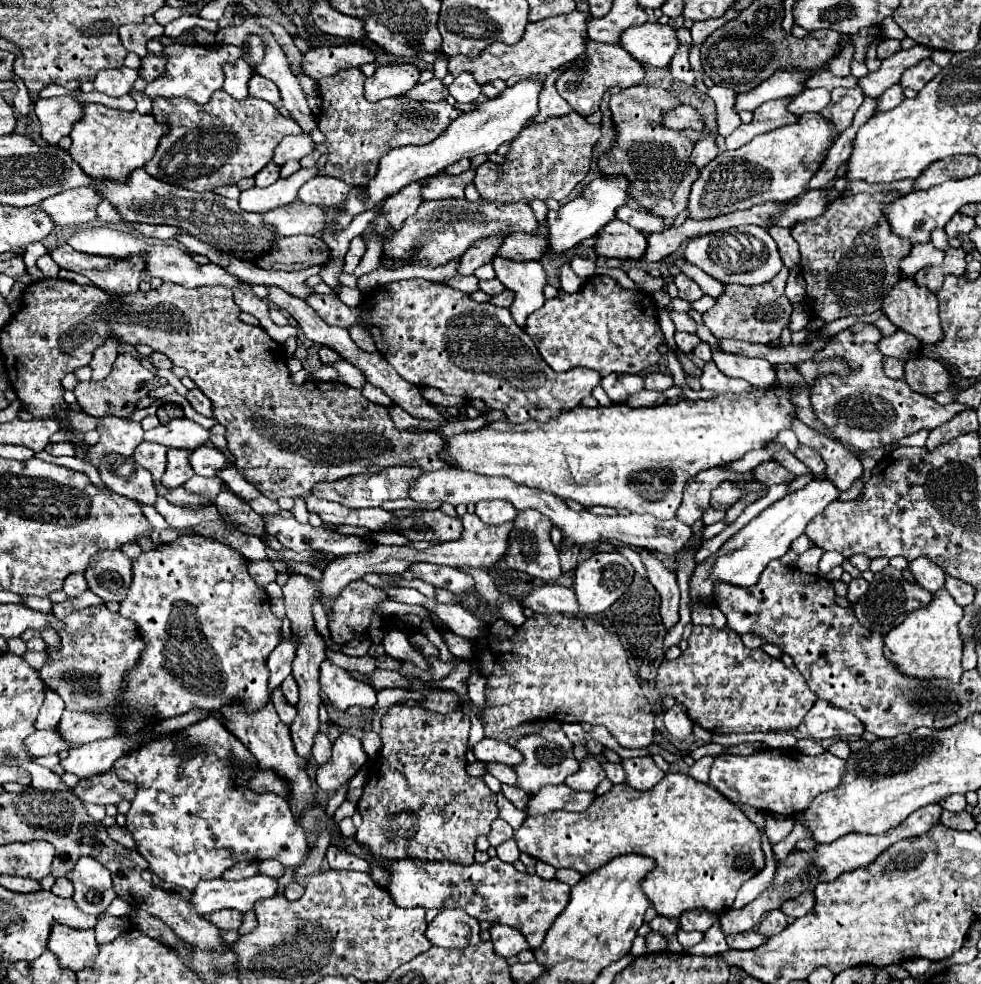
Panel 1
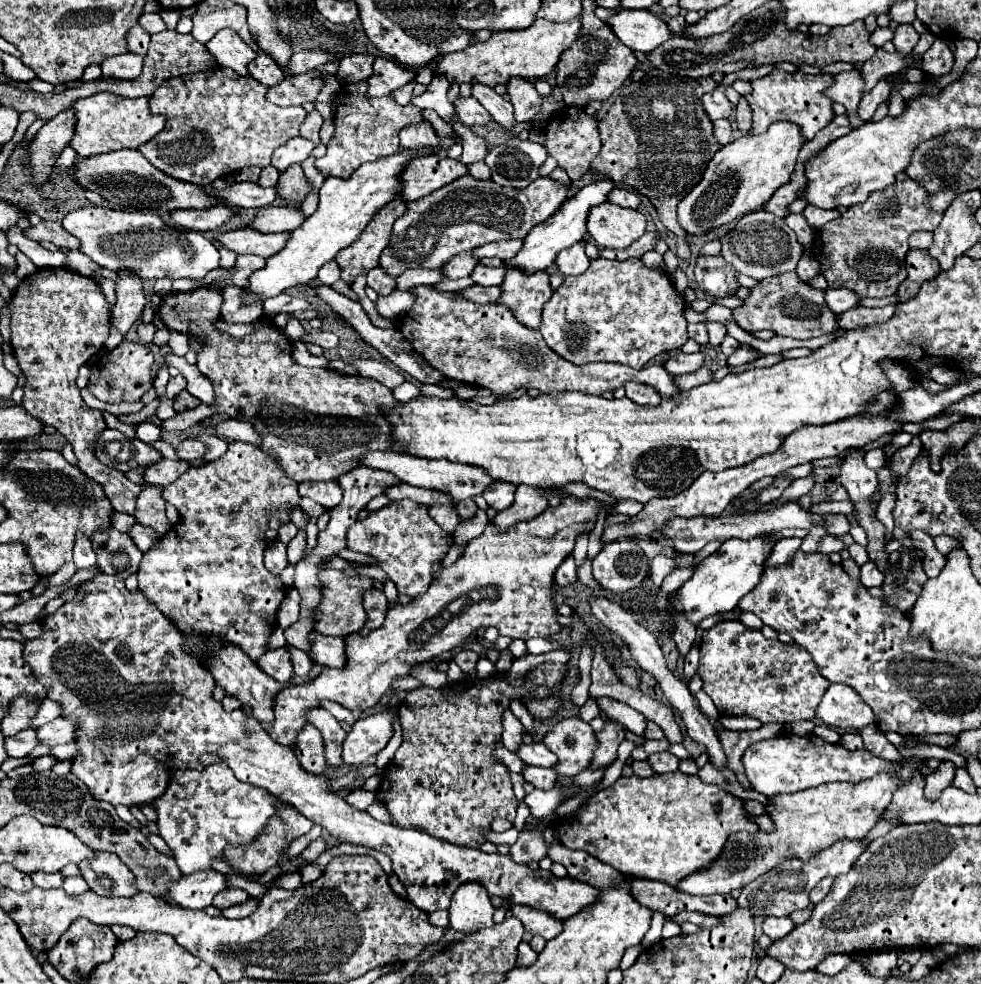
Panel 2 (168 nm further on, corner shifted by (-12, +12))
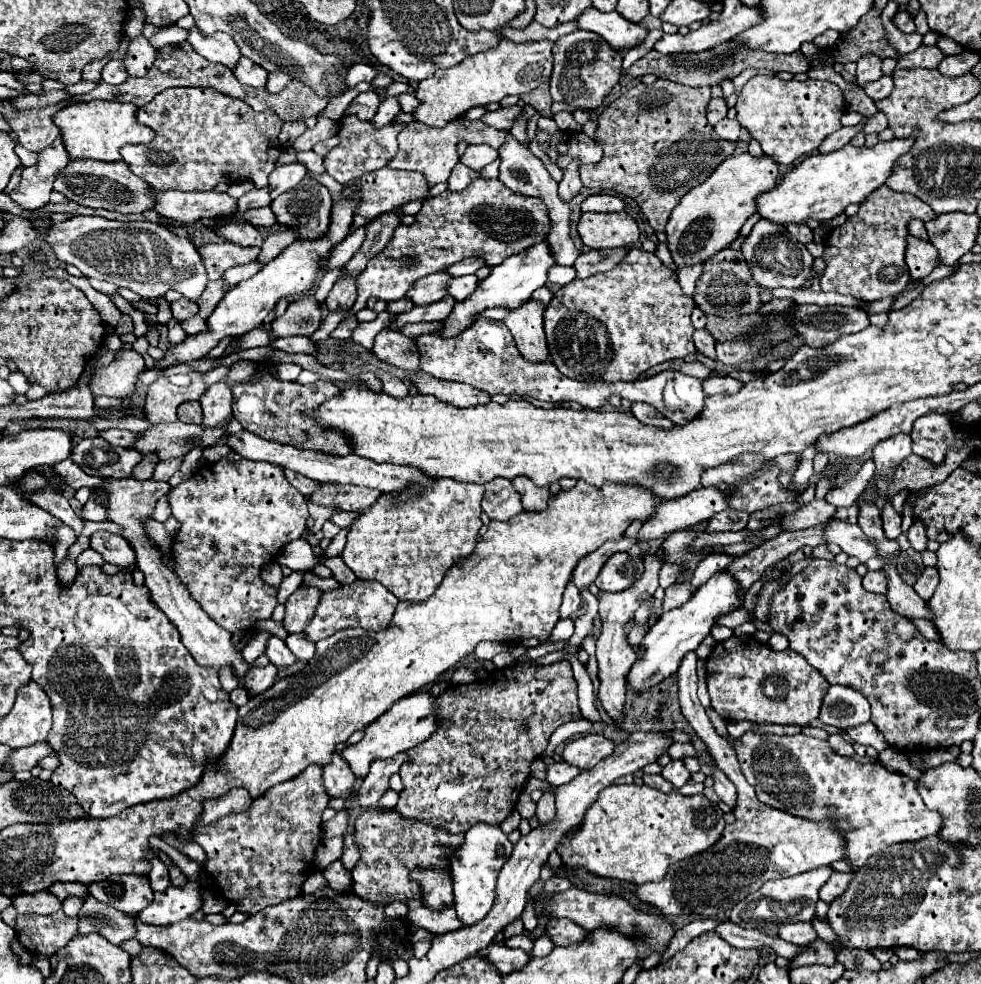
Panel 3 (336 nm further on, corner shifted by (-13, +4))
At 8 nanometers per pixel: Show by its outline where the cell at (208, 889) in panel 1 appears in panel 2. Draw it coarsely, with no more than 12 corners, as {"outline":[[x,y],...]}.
{"outline":[[216,870],[170,882],[166,900],[204,910],[226,888]]}

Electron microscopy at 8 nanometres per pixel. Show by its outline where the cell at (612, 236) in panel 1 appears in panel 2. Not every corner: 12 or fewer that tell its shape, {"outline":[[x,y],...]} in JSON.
{"outline":[[612,202],[588,214],[598,248],[626,248],[646,232],[638,210]]}

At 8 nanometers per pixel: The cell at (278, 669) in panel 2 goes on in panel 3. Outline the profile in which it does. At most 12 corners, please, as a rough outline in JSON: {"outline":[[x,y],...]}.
{"outline":[[277,666],[251,668],[245,674],[249,696],[261,694],[277,680]]}

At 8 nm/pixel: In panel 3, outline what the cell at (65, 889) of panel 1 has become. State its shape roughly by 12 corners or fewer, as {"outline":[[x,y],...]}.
{"outline":[[69,896],[63,902],[67,916],[77,916],[83,900]]}

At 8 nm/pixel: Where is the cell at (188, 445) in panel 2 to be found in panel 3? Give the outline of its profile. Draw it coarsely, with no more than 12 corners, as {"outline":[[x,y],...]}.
{"outline":[[165,460],[155,466],[153,480],[169,480],[181,460]]}

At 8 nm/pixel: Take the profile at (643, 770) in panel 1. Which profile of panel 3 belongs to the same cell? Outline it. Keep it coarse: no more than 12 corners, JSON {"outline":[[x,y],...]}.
{"outline":[[671,760],[661,774],[675,788],[691,780],[683,760]]}

